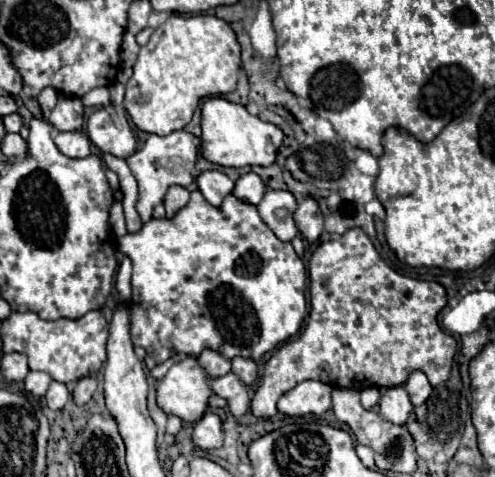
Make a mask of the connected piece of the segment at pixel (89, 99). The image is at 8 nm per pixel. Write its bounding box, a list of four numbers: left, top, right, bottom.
[83,87,109,107]

